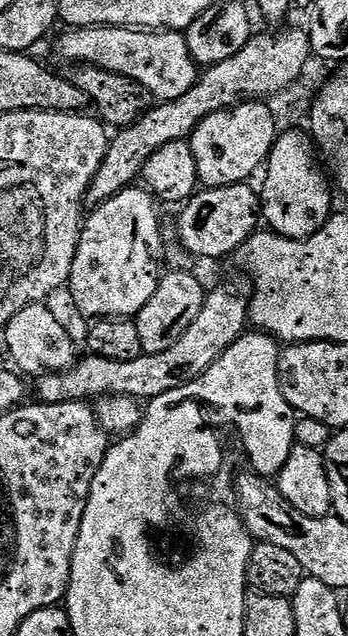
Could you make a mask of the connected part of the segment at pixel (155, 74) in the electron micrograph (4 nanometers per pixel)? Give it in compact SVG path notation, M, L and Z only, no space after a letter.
M81 26L68 28L60 38L60 54L68 64L106 68L130 76L156 102L178 100L194 88L198 67L190 56L188 39L175 30L149 30L127 26Z

